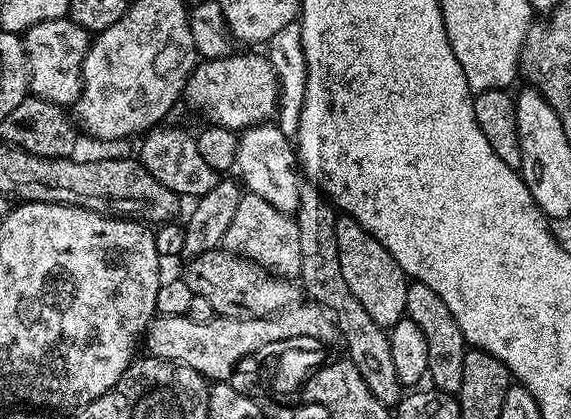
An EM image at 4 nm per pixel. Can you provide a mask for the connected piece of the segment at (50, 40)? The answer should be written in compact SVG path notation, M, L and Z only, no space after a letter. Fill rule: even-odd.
M62 16L37 22L22 33L22 37L27 55L30 91L54 104L74 105L83 92L83 63L92 41L89 33L67 16Z

